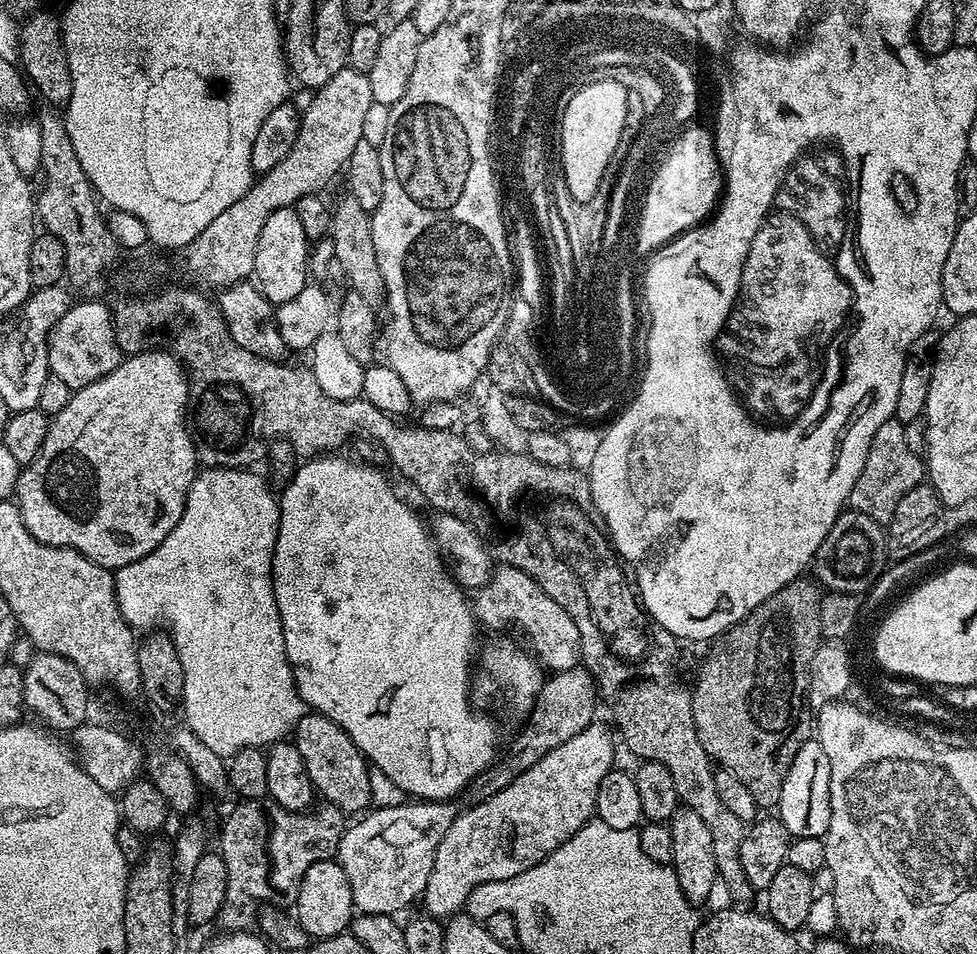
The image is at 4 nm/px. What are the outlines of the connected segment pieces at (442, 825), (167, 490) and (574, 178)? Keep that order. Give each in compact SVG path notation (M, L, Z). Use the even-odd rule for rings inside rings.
M494 762L474 777L456 799L411 801L396 807L374 808L345 829L336 858L346 870L353 907L359 913L395 915L423 895L438 842L465 808L498 794L518 778L503 762Z
M140 350L137 356L121 359L110 374L98 378L98 382L90 382L90 386L82 386L71 393L66 406L60 413L51 417L48 425L48 433L38 450L38 454L19 469L16 477L16 491L14 493L15 503L20 505L22 522L26 530L38 542L58 546L59 548L73 548L78 550L90 562L98 566L115 570L122 566L130 566L130 562L138 562L146 554L150 554L178 526L178 522L184 513L184 507L188 501L188 491L192 481L198 475L198 461L196 451L192 445L192 436L188 433L186 423L186 409L188 407L188 377L186 369L171 352L167 350Z
M605 82L597 88L588 88L582 95L569 102L563 117L562 132L558 135L558 155L560 162L568 163L568 188L575 201L588 201L598 190L602 174L606 172L607 163L614 158L615 147L622 136L623 124L630 115L628 92L613 82Z

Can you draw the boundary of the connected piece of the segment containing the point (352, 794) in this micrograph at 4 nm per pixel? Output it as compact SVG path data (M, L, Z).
M309 711L297 719L294 743L298 754L302 754L302 762L306 766L306 774L310 774L313 789L319 795L321 792L327 803L345 814L363 813L372 804L370 765L356 743L348 737L346 730L339 728L330 718Z

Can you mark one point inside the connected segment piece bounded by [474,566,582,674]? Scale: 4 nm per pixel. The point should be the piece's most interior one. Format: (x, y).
(510, 596)

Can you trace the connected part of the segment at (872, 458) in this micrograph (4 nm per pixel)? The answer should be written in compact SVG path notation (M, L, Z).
M893 418L882 422L870 442L870 454L866 454L866 466L862 466L862 474L858 474L858 482L854 482L854 490L848 495L851 511L861 512L873 519L877 524L888 524L894 518L894 510L898 510L898 502L914 490L925 479L926 464L922 456L910 450L906 442L906 430L899 420Z

